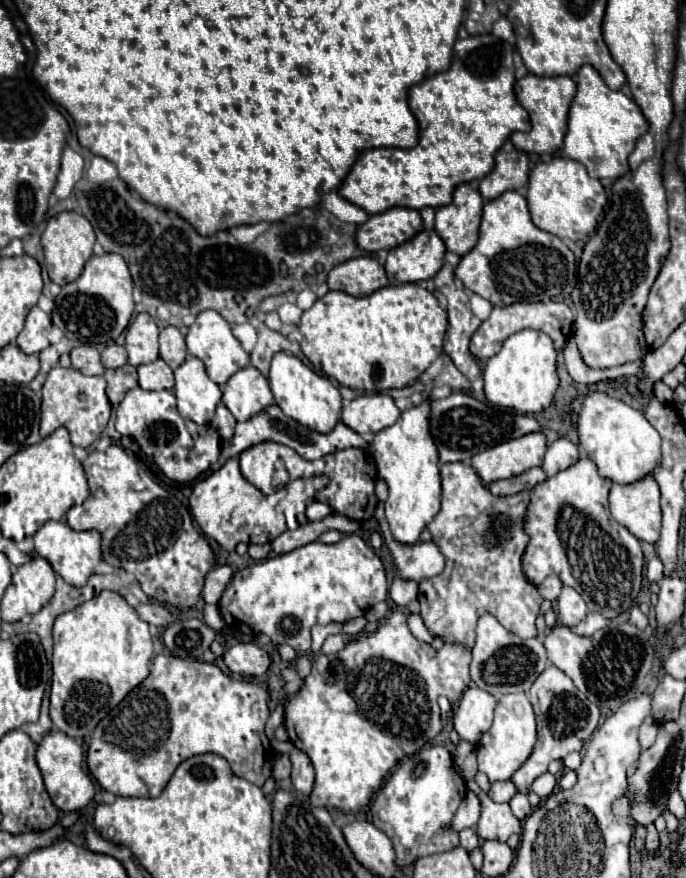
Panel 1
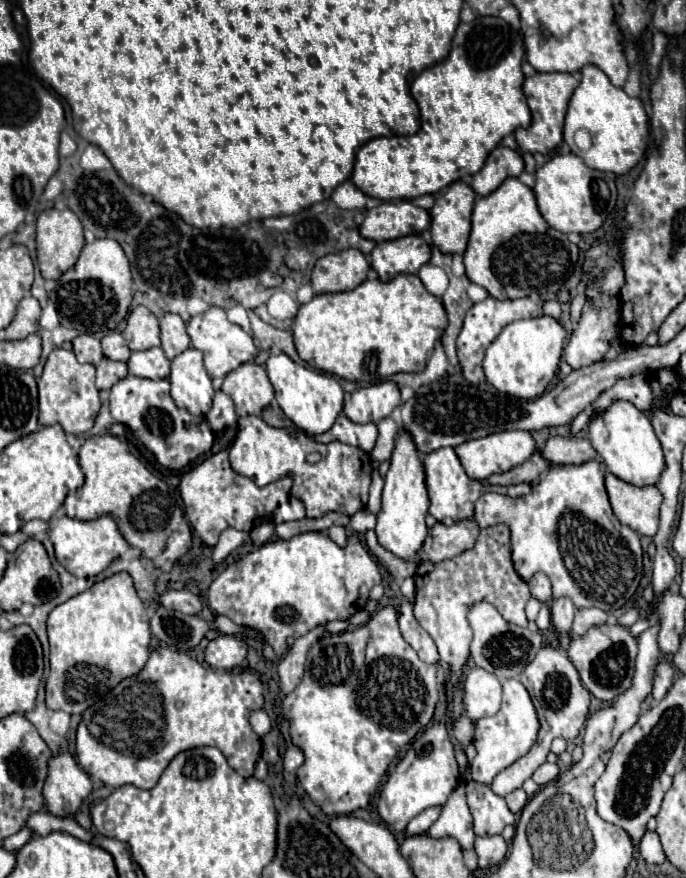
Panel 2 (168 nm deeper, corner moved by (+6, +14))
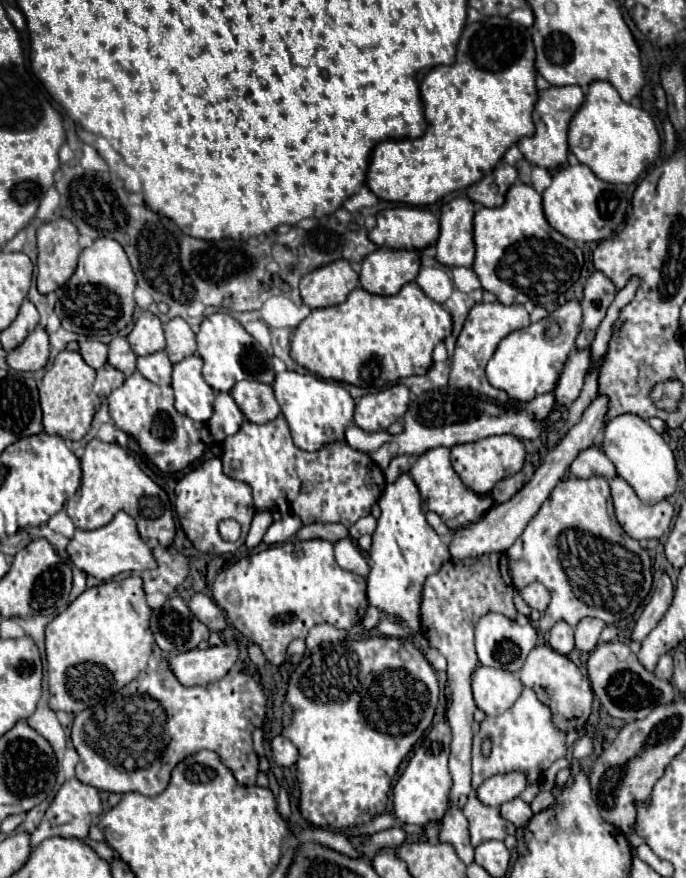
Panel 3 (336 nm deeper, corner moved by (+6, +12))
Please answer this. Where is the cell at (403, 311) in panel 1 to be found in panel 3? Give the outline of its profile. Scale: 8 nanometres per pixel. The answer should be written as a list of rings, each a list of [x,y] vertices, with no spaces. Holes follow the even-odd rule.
[[[408,282],[396,296],[374,296],[362,288],[348,294],[346,302],[312,310],[294,332],[290,356],[302,368],[326,380],[348,382],[382,390],[398,378],[426,374],[432,350],[452,332],[452,316],[430,300],[416,282]]]

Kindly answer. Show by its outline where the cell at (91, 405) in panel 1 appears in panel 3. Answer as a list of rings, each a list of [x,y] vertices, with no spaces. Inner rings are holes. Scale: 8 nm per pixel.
[[[64,350],[56,356],[50,370],[44,374],[39,389],[40,406],[44,412],[44,430],[64,440],[80,440],[88,434],[92,418],[100,408],[98,396],[92,392],[96,372],[84,362],[78,352]]]

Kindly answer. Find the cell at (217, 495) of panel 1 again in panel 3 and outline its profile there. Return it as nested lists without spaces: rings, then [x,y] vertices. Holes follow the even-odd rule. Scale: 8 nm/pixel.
[[[218,458],[206,460],[202,466],[194,468],[186,474],[176,486],[176,514],[186,538],[194,544],[196,550],[208,554],[224,554],[234,552],[246,540],[254,506],[252,506],[252,490],[244,482],[236,482],[222,472],[222,462]],[[224,518],[234,518],[242,526],[242,538],[238,542],[224,542],[218,534],[218,522]]]

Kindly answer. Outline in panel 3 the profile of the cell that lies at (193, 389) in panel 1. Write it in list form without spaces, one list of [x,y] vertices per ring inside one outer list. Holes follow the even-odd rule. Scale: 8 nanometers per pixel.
[[[192,354],[174,364],[174,408],[194,422],[208,422],[214,414],[214,390],[202,378],[202,358]]]

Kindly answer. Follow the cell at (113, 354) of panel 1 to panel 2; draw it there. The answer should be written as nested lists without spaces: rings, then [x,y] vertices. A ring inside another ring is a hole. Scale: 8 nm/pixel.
[[[110,332],[102,338],[102,352],[110,360],[124,360],[126,362],[130,356],[130,348],[120,332]]]

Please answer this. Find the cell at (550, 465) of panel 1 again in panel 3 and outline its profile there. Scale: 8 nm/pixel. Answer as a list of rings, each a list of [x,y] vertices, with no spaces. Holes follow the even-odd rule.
[[[590,446],[588,450],[580,452],[578,458],[572,462],[570,466],[572,476],[576,478],[592,478],[592,476],[602,476],[602,478],[614,478],[616,476],[616,468],[614,464],[608,460],[608,456],[596,448]]]

